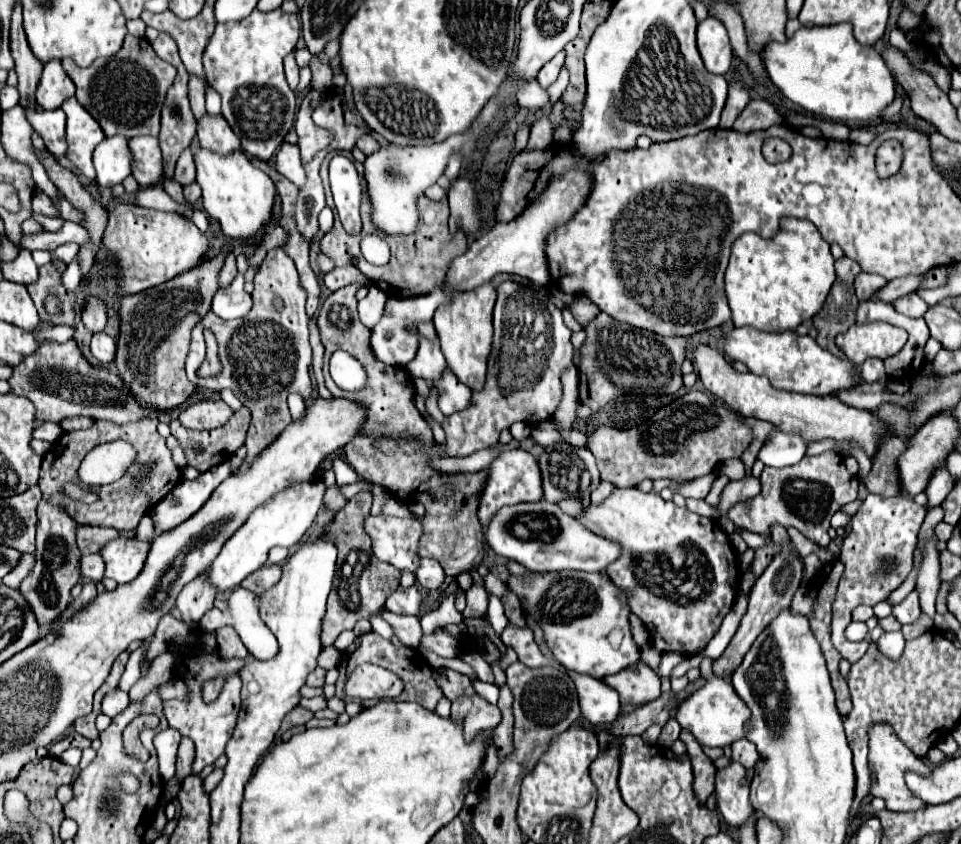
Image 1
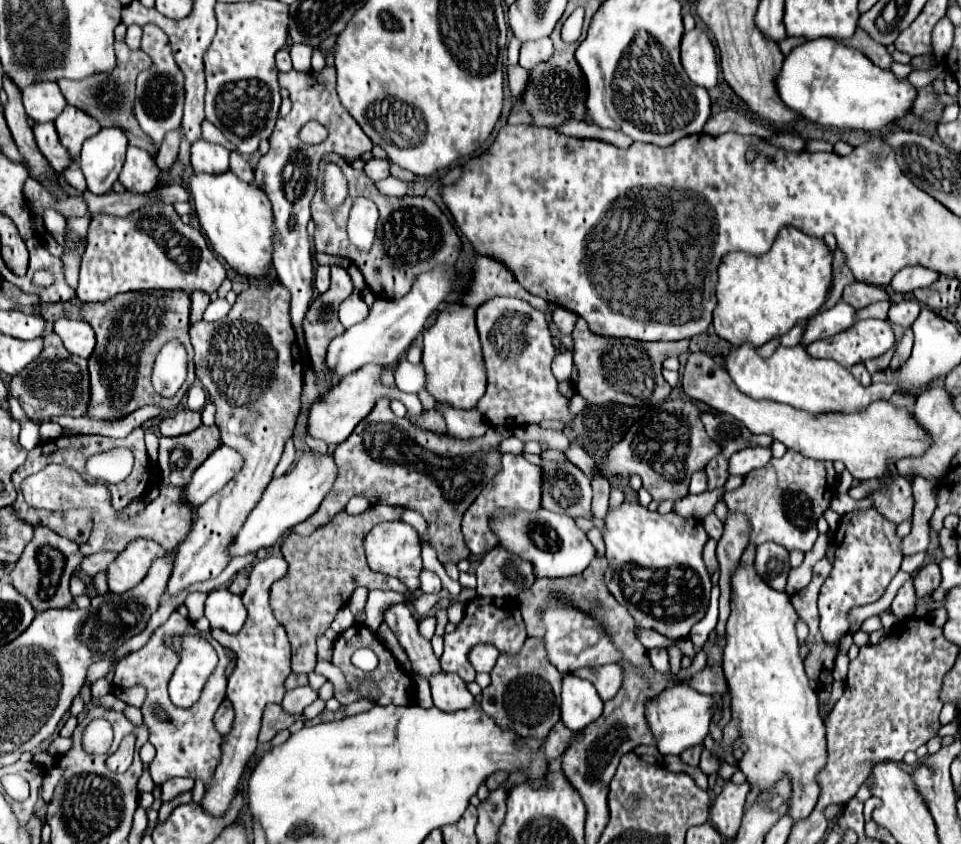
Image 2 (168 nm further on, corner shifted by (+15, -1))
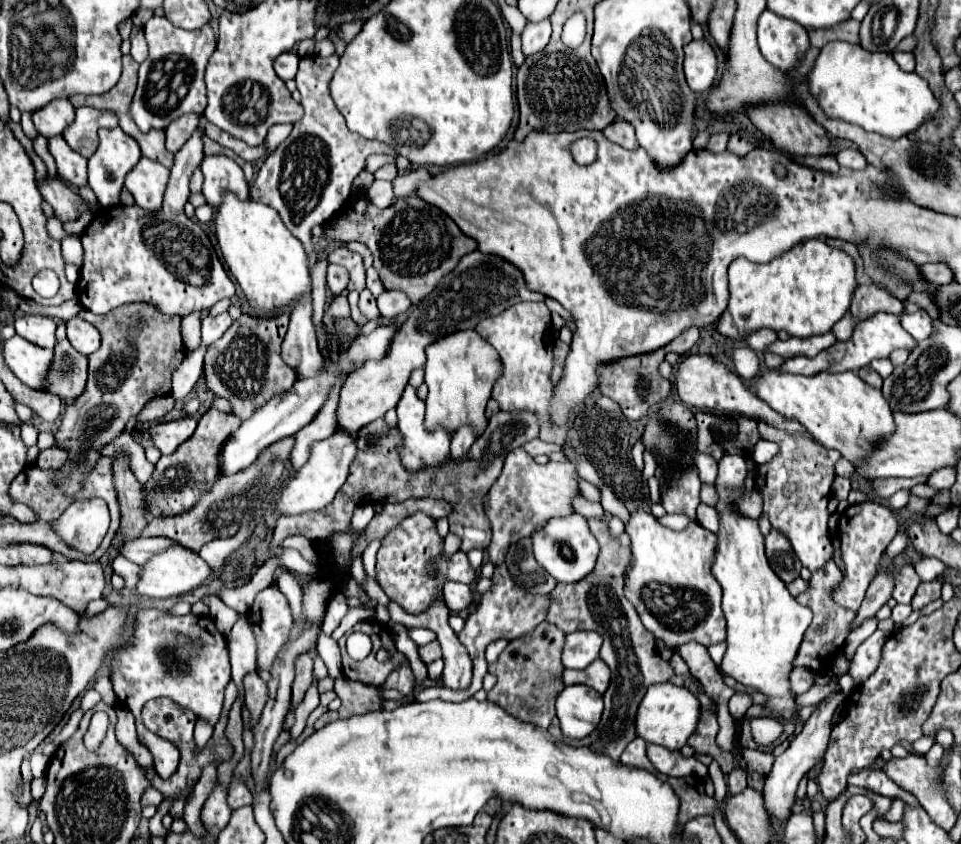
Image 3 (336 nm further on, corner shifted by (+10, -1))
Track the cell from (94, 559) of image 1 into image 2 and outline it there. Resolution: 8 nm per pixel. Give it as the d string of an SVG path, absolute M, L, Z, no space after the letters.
M96 553L96 555L88 555L82 559L78 573L82 577L94 577L100 571L104 571L112 561L116 559L116 553Z

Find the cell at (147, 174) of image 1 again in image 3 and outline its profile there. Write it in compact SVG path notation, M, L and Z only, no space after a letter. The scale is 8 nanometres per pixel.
M141 157L133 171L125 179L125 187L133 195L135 203L145 211L159 211L163 193L169 181L169 169L161 163Z

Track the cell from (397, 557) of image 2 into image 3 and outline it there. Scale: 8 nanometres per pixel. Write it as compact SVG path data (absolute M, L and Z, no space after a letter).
M415 513L403 519L393 531L389 531L381 539L381 549L377 553L377 565L375 565L377 583L391 601L397 601L407 613L417 615L421 611L427 611L433 599L443 597L445 581L457 581L467 585L477 581L477 571L471 569L467 555L463 551L457 551L455 555L449 557L449 561L451 559L453 559L453 575L447 575L449 563L447 557L443 555L443 537L437 533L435 519L425 513Z

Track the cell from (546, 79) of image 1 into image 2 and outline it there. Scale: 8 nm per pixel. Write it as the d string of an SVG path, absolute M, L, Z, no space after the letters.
M540 39L534 43L524 43L520 49L520 65L528 71L532 71L532 67L536 67L542 61L548 61L552 57L552 41L550 39Z

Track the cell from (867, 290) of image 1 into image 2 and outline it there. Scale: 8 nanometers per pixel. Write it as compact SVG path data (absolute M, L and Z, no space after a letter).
M852 281L850 285L846 285L842 295L842 301L850 303L856 309L862 309L870 303L884 301L884 299L888 299L888 293L882 287L872 287L870 283L860 283L860 281Z

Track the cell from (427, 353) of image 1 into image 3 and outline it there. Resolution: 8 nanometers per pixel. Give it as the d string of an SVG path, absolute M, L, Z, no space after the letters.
M411 385L405 387L403 397L397 403L397 417L399 417L397 429L399 429L401 439L403 439L401 441L401 447L397 447L397 453L399 453L399 459L401 459L403 467L409 473L417 473L417 471L427 471L427 469L433 469L433 467L441 467L441 463L445 463L445 459L449 455L449 441L451 441L451 437L443 429L437 429L433 433L427 433L425 431L425 427L423 427L423 417L425 417L423 401L417 397L417 393L415 393L415 389Z

